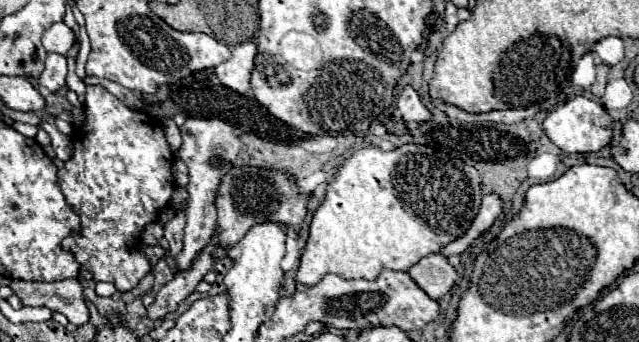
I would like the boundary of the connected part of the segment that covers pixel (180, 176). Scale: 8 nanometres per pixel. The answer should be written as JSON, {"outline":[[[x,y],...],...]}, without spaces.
{"outline":[[[174,159],[173,180],[175,183],[187,187],[187,177],[189,177],[189,173],[187,173],[187,165],[183,165],[183,161],[179,161],[179,159]]]}

